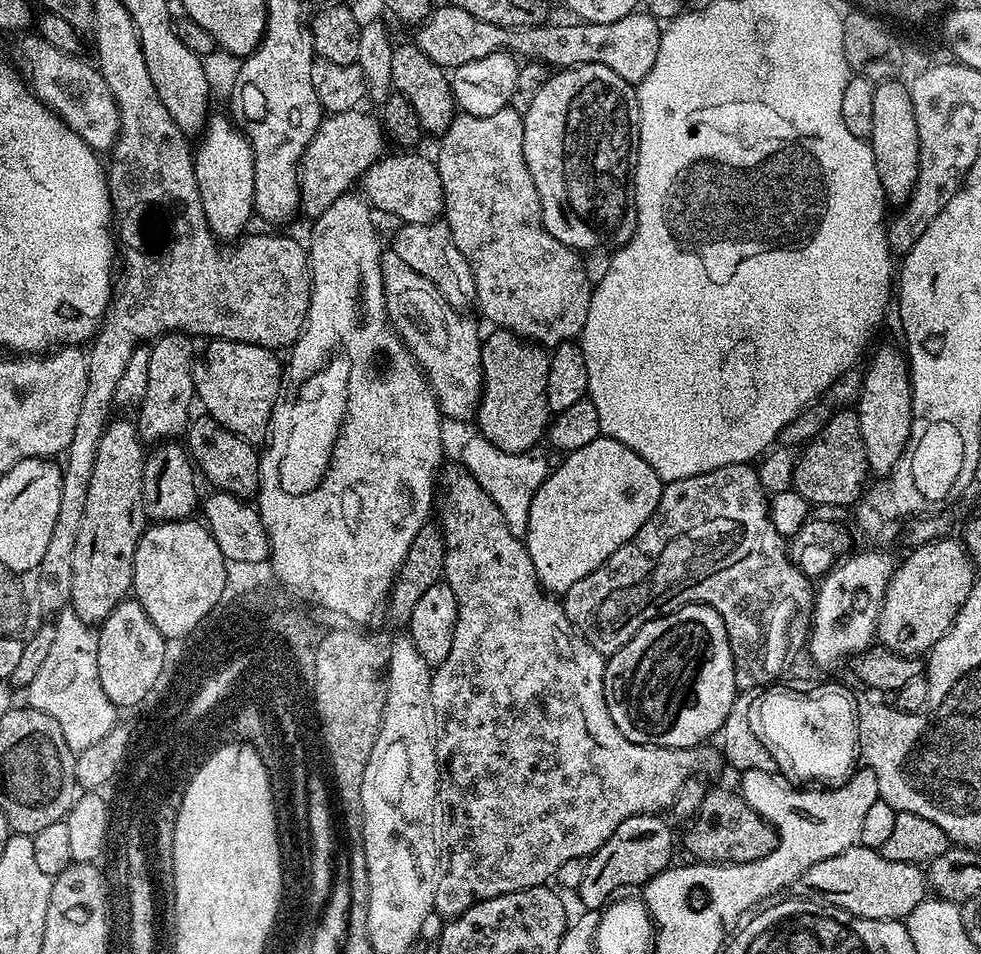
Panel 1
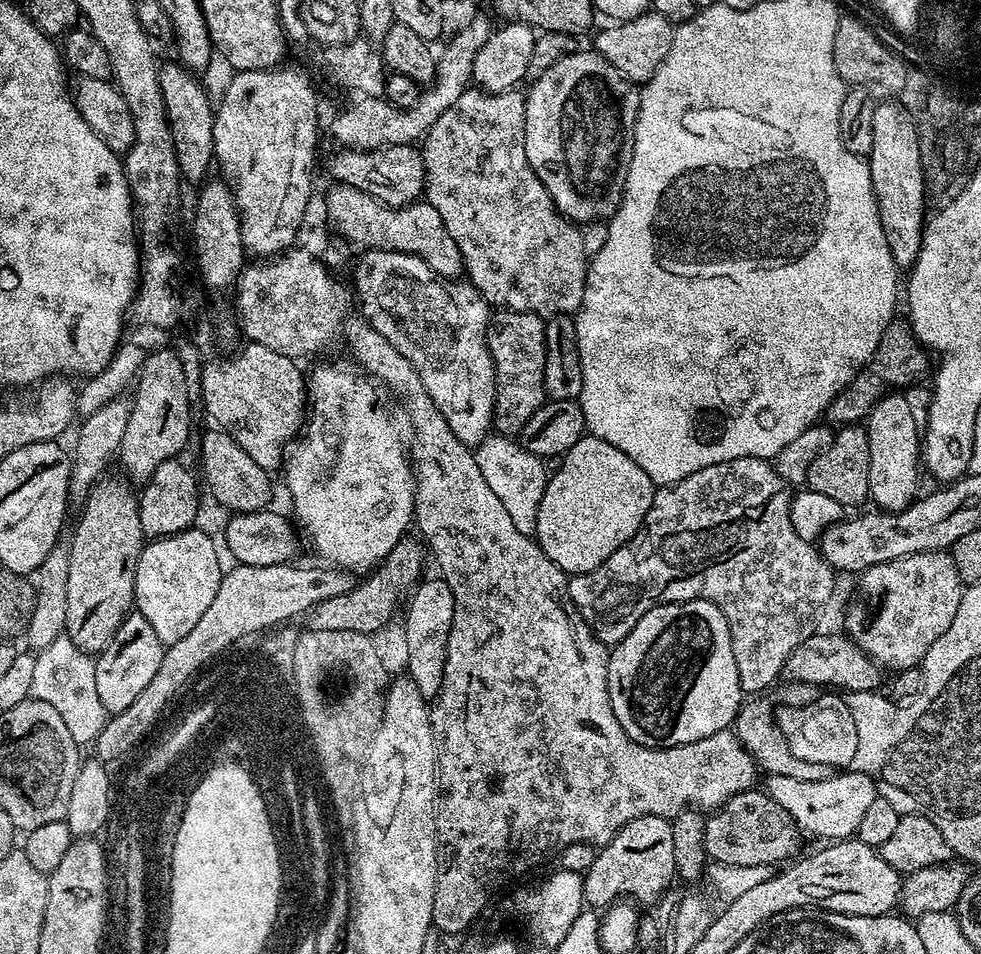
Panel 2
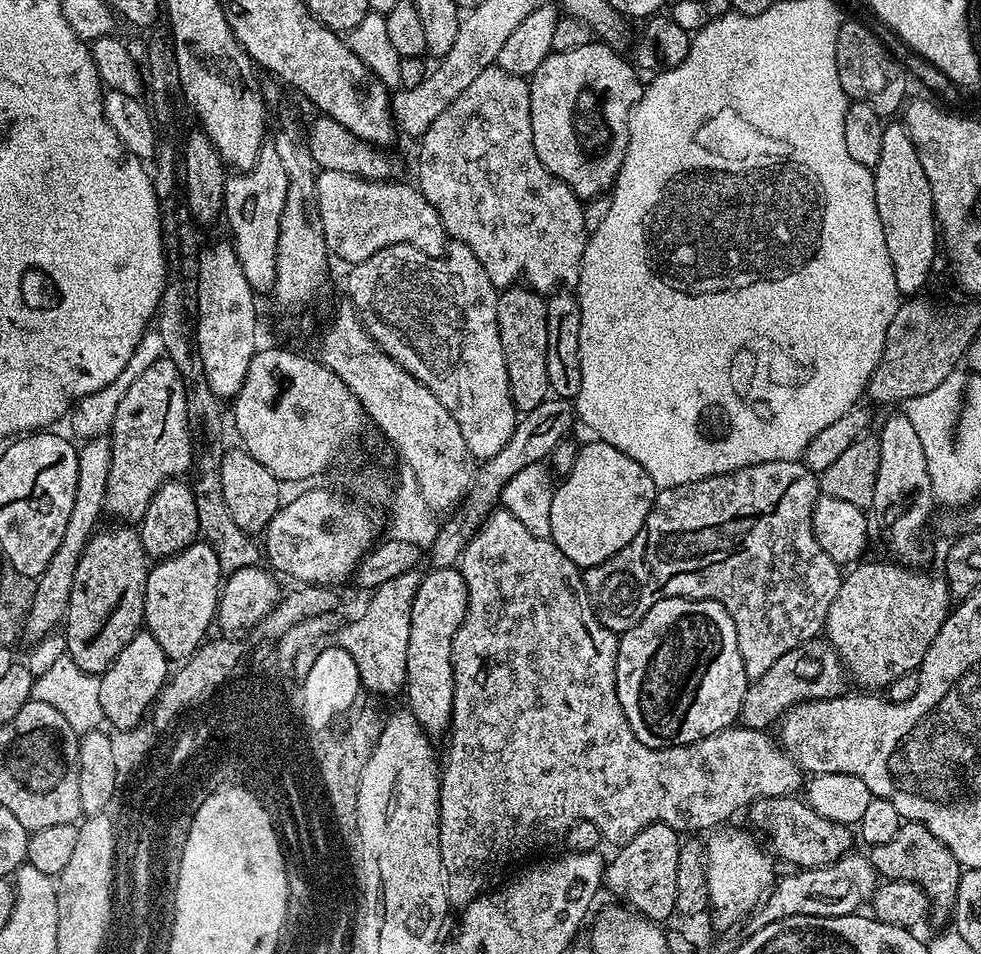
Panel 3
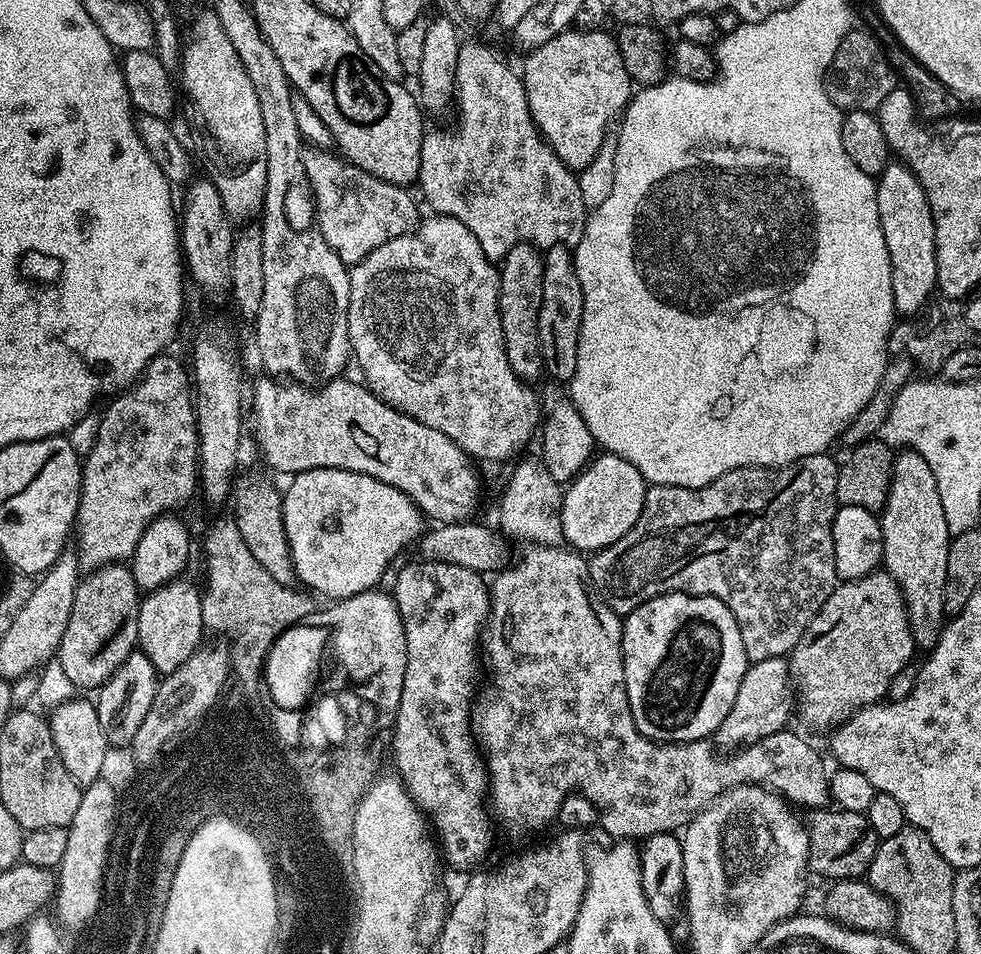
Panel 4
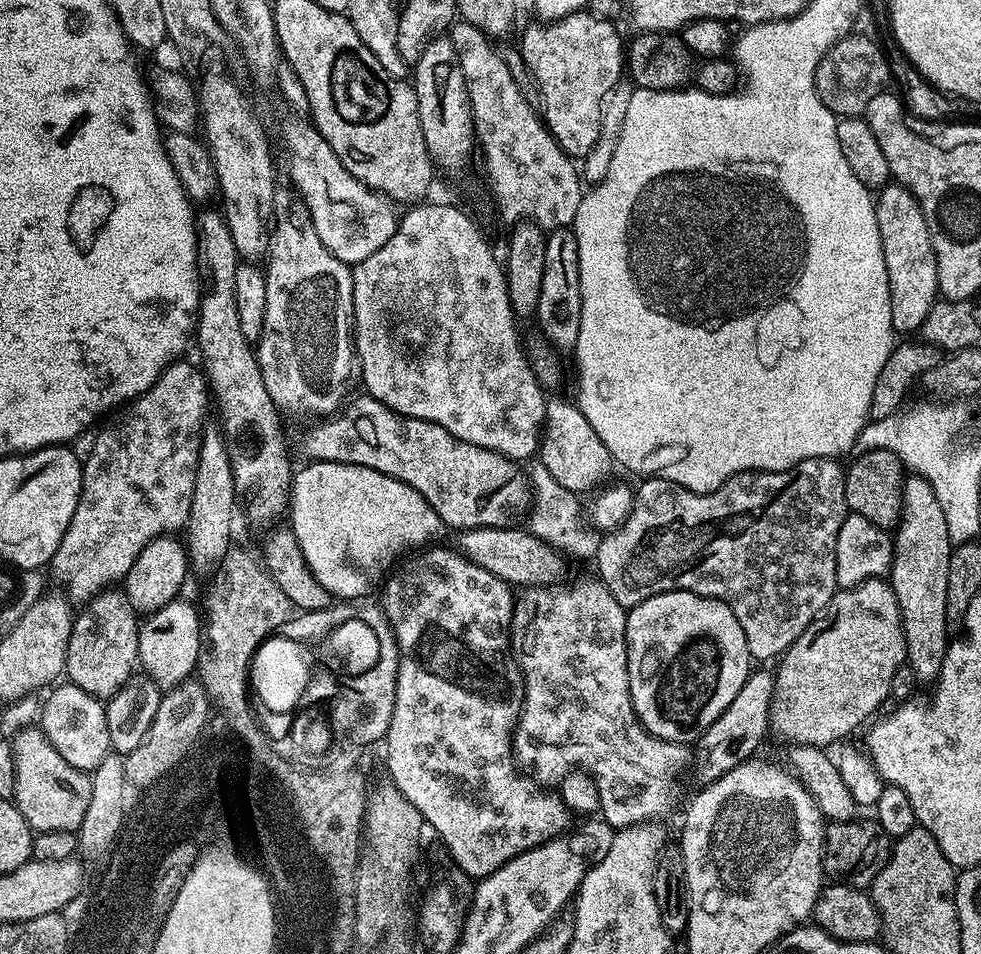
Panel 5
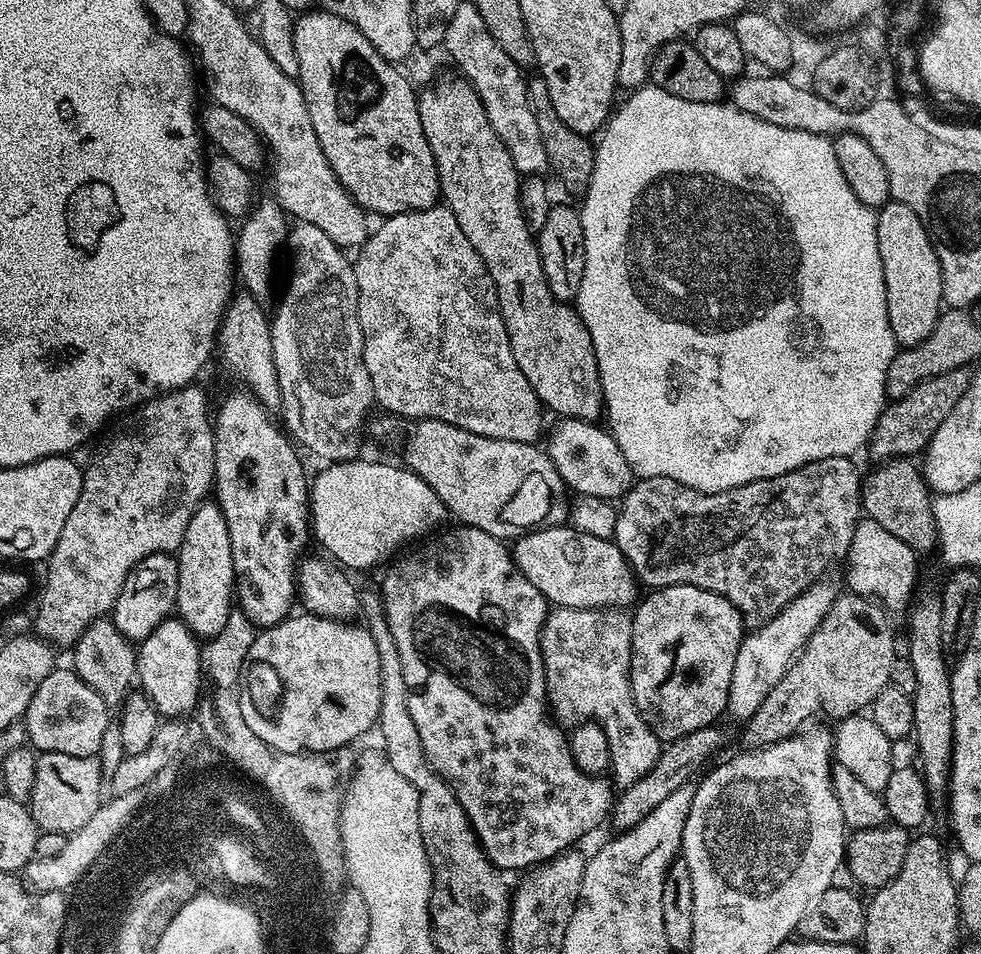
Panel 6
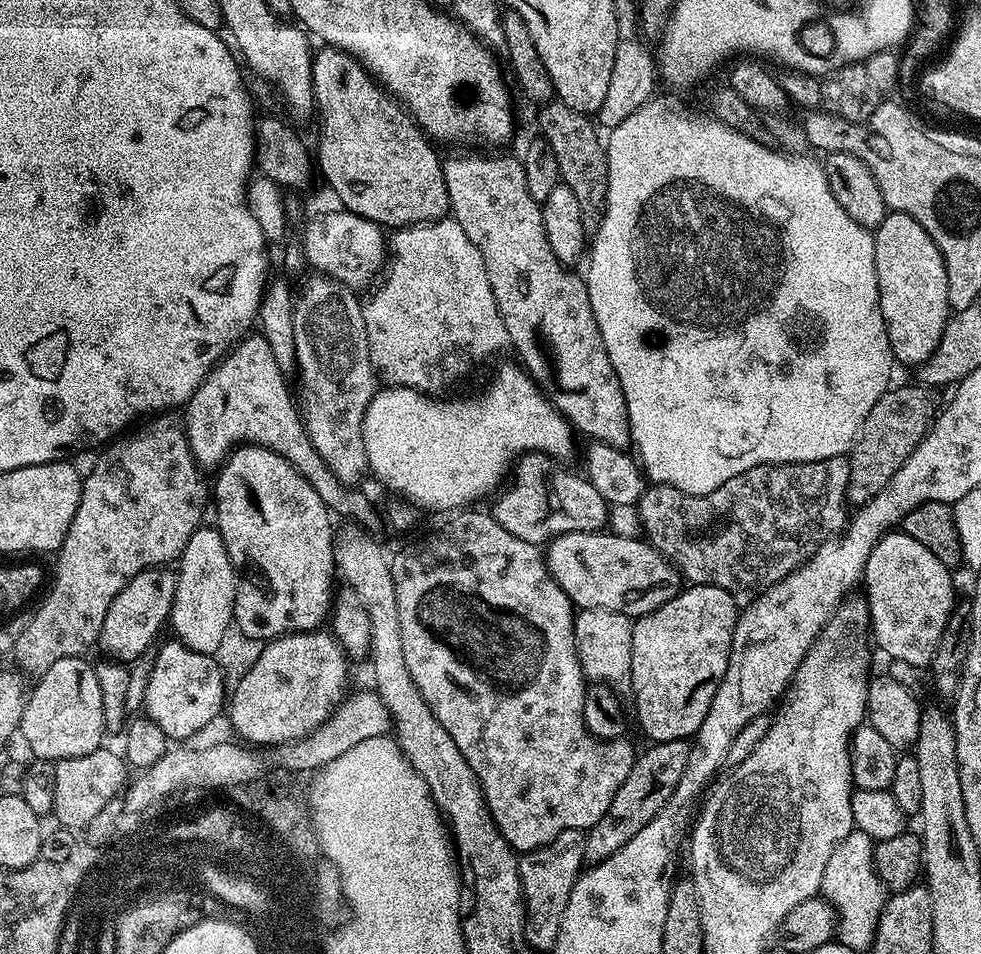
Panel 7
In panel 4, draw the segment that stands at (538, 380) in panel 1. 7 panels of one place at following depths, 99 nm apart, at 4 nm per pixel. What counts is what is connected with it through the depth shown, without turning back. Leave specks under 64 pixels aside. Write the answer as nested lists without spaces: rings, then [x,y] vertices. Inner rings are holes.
[[[515,244],[499,265],[500,275],[500,321],[502,322],[502,338],[506,346],[506,358],[510,362],[510,370],[519,380],[533,382],[545,375],[542,346],[538,338],[538,314],[542,310],[542,274],[544,273],[544,257],[541,249],[532,244]]]

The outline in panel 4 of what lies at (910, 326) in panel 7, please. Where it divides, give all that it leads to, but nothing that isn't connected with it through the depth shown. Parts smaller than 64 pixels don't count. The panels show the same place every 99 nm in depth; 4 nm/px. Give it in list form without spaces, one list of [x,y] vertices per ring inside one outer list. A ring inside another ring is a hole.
[[[890,162],[880,171],[876,180],[876,197],[878,218],[882,222],[882,234],[886,238],[886,250],[890,254],[894,306],[901,317],[915,316],[933,299],[938,288],[936,239],[930,202],[926,198],[926,190],[922,190],[922,182],[918,182],[918,178],[903,162]]]

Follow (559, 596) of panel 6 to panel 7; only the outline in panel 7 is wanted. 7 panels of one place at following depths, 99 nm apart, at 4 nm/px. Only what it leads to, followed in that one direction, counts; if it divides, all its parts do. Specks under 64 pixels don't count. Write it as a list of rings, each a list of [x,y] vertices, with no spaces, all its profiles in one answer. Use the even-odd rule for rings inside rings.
[[[611,531],[556,536],[545,549],[548,572],[577,609],[605,608],[633,618],[670,602],[682,590],[680,571],[644,538],[618,538]]]

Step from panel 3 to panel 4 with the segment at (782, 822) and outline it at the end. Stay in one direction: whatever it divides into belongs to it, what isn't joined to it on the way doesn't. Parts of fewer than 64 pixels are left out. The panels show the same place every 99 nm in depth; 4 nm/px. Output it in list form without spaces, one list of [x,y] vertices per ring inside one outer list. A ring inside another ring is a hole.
[[[835,807],[817,808],[806,816],[808,829],[808,867],[813,873],[825,876],[828,882],[855,880],[867,873],[881,839],[874,834],[867,815],[846,812]]]

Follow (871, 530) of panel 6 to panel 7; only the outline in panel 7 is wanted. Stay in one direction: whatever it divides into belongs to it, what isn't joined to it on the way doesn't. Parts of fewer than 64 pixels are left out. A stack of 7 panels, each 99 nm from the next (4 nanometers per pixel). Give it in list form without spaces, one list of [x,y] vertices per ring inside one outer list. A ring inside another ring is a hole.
[[[903,530],[884,533],[874,550],[870,550],[870,558],[866,558],[862,577],[875,647],[877,644],[886,655],[912,668],[927,669],[938,638],[942,638],[942,630],[946,630],[946,622],[958,603],[952,575],[941,560],[934,558],[922,542],[914,542],[910,534]]]

